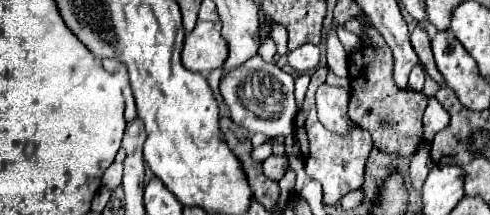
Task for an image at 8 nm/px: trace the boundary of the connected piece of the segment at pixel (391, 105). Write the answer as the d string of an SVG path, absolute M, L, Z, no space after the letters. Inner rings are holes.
M375 28L369 30L373 36L373 46L361 46L355 54L349 56L349 80L351 80L351 100L349 100L349 118L357 122L359 128L369 130L375 146L383 154L391 154L397 158L411 158L423 146L423 110L427 98L421 92L413 92L409 88L399 90L393 80L393 56L385 40L379 36ZM387 118L389 124L381 126L379 120Z

